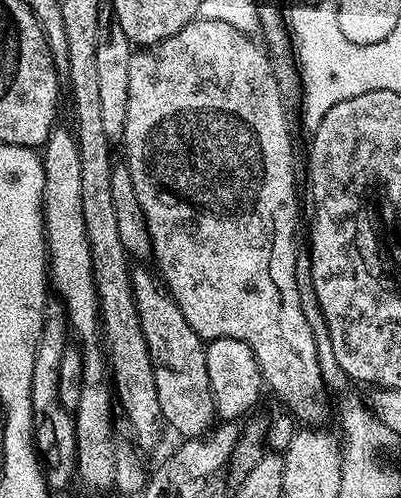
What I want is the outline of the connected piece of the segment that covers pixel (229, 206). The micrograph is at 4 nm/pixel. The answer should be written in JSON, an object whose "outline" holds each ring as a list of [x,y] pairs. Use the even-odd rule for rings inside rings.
{"outline":[[[197,17],[189,25],[185,25],[185,29],[181,29],[173,37],[169,37],[165,41],[155,43],[151,47],[145,47],[136,50],[132,54],[129,61],[129,109],[125,113],[125,121],[123,122],[123,137],[121,146],[127,154],[125,164],[128,169],[129,177],[132,178],[134,192],[137,195],[138,204],[141,205],[141,212],[144,214],[148,223],[149,237],[151,238],[151,254],[154,261],[159,262],[157,266],[158,274],[161,276],[161,282],[166,287],[167,292],[173,297],[173,301],[177,305],[177,309],[181,309],[181,313],[185,313],[185,321],[189,321],[189,325],[193,329],[193,333],[197,333],[205,341],[212,339],[220,339],[221,337],[233,337],[237,341],[245,341],[245,345],[249,345],[249,349],[253,349],[253,357],[257,357],[257,365],[263,374],[263,382],[268,388],[271,387],[277,394],[283,398],[283,407],[295,417],[300,424],[303,425],[319,425],[323,418],[327,415],[327,407],[323,404],[322,393],[325,392],[325,384],[321,375],[321,365],[318,364],[317,345],[314,343],[313,329],[310,328],[309,322],[306,320],[305,314],[301,311],[301,301],[298,299],[297,277],[295,276],[295,264],[297,249],[295,249],[295,222],[299,219],[299,199],[295,196],[295,151],[291,148],[291,127],[287,124],[287,111],[283,108],[283,95],[279,92],[279,79],[275,76],[275,71],[271,68],[272,60],[269,58],[268,52],[264,50],[252,36],[241,33],[229,25],[225,21],[213,21]]]}

